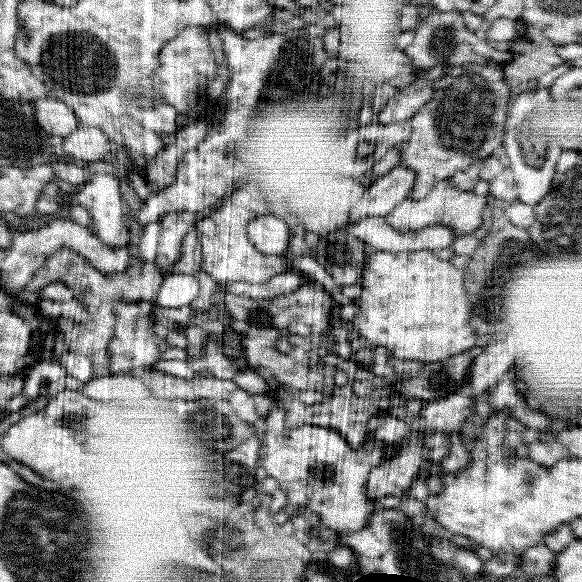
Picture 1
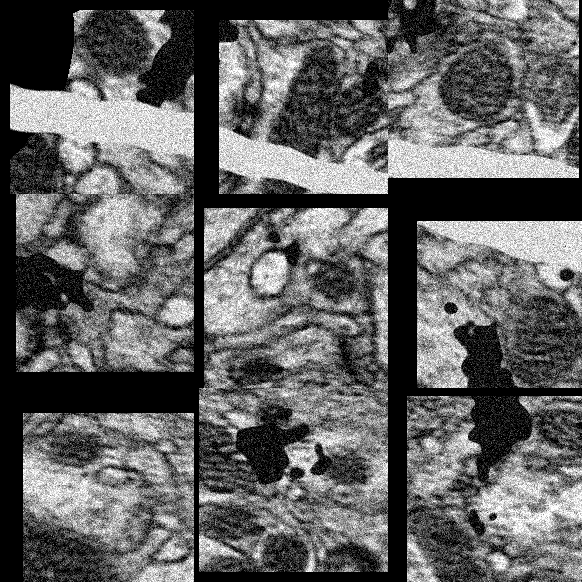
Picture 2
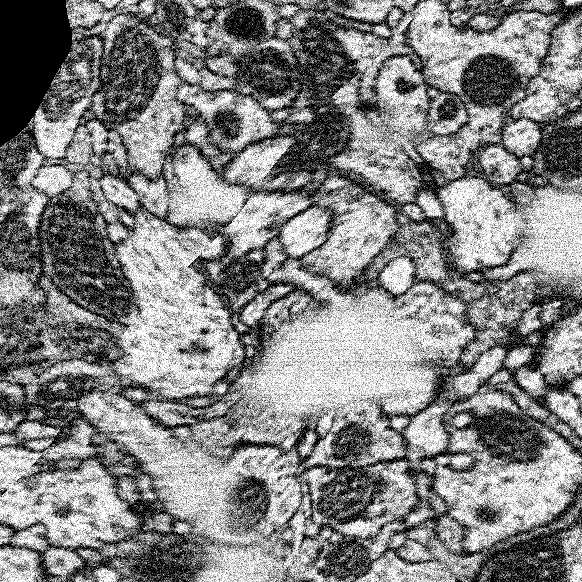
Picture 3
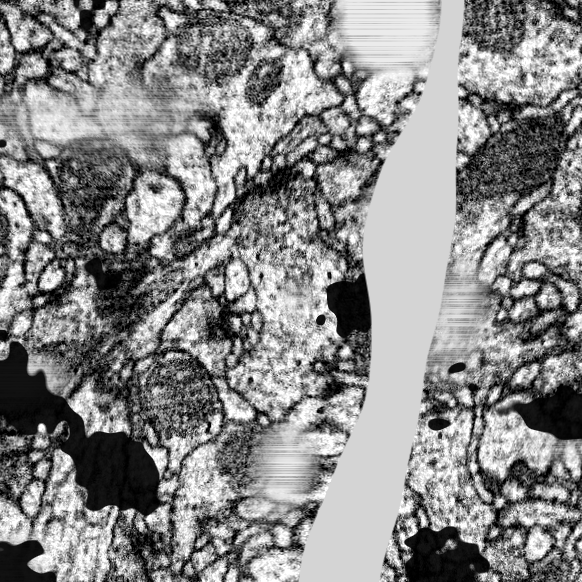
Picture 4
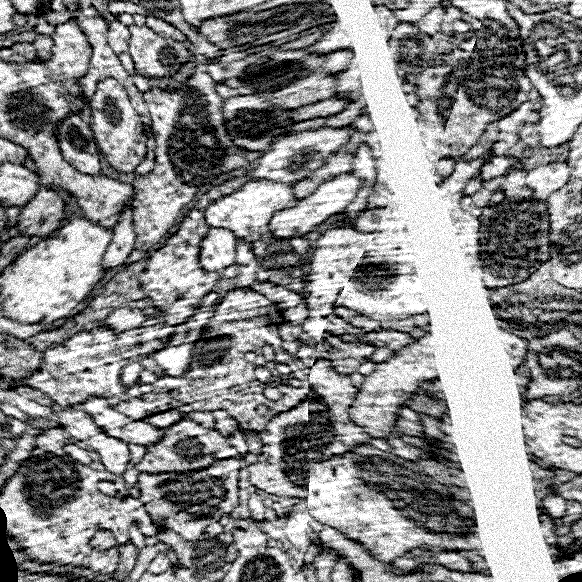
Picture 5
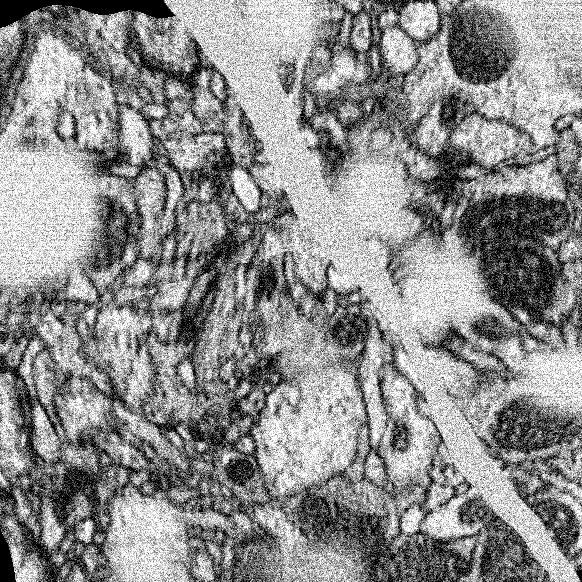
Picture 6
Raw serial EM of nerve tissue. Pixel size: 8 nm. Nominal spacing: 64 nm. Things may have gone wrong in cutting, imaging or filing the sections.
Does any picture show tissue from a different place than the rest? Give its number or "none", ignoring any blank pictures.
4

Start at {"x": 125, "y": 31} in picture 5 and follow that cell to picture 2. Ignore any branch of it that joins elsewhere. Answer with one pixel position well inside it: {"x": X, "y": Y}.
{"x": 118, "y": 28}

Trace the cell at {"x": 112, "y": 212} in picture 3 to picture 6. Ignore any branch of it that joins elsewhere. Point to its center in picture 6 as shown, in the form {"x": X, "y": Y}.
{"x": 374, "y": 472}

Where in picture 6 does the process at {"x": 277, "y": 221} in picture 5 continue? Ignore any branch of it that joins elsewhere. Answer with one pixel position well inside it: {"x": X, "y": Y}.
{"x": 451, "y": 378}

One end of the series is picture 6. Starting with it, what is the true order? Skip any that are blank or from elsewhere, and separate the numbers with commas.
6, 1, 2, 3, 5

